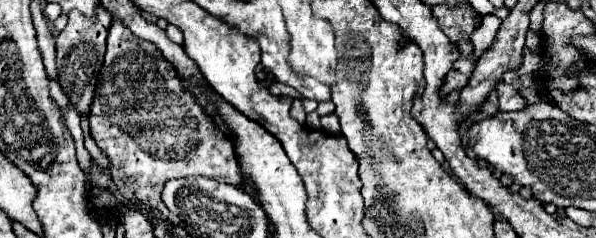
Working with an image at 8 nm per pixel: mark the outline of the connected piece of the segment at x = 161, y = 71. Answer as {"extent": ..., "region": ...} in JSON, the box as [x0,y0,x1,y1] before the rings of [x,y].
{"extent":[90,16,242,222],"region":[[[116,16],[112,18],[108,32],[108,52],[104,56],[90,110],[90,128],[100,150],[106,152],[106,156],[110,156],[110,164],[114,164],[112,180],[116,182],[120,194],[134,204],[142,204],[144,208],[158,208],[166,220],[180,222],[180,218],[174,216],[160,198],[162,186],[168,178],[206,176],[232,186],[242,186],[242,174],[230,138],[218,132],[214,120],[210,120],[198,100],[186,92],[178,72],[174,72],[174,66],[162,56],[162,52],[154,48],[154,44],[134,36]]]}

